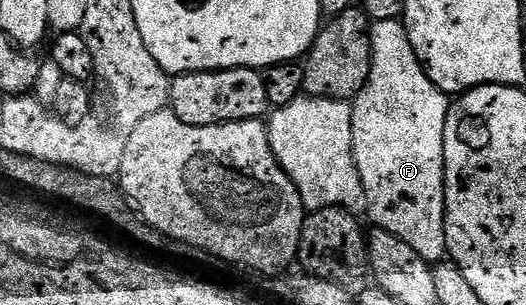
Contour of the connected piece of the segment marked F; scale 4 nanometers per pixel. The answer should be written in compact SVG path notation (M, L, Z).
M384 20L371 25L372 68L368 84L353 99L354 159L366 193L366 210L373 225L392 232L408 248L420 252L428 263L437 264L447 257L446 193L444 192L444 124L448 120L451 99L426 74L422 61L408 40L401 21Z

